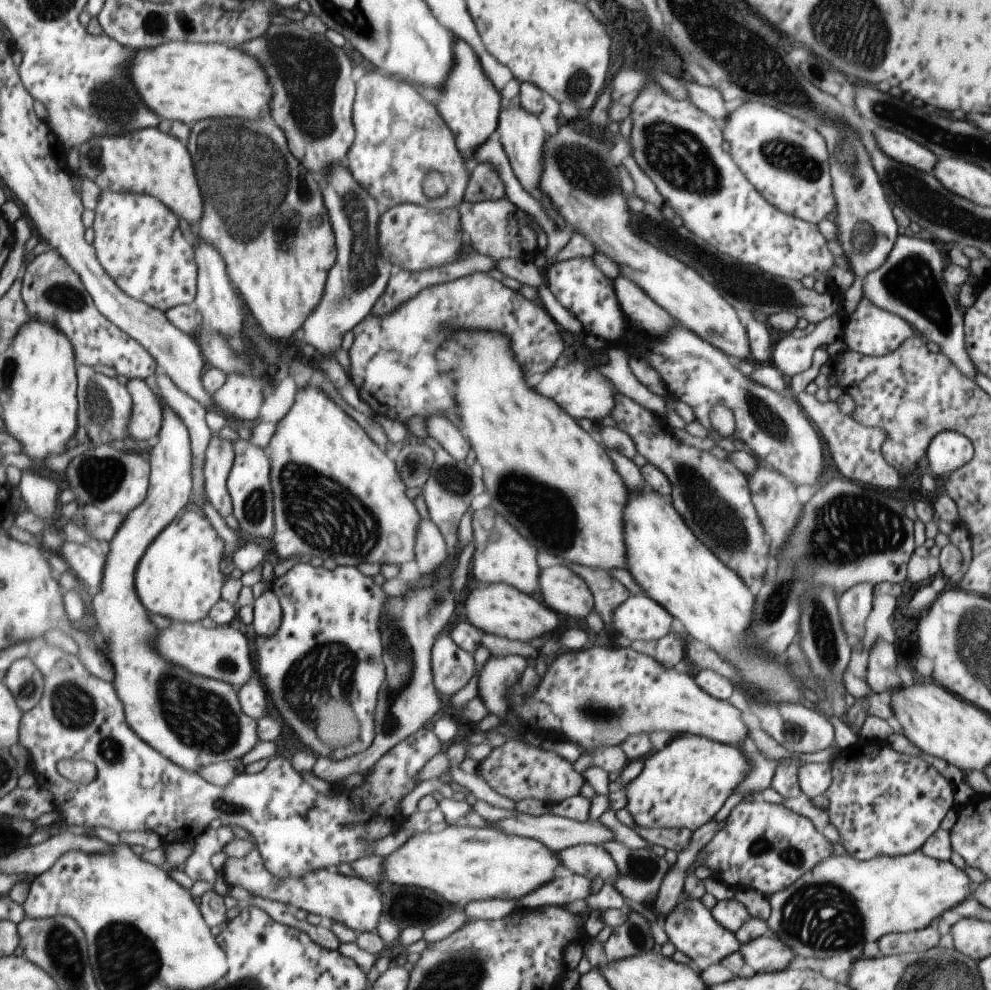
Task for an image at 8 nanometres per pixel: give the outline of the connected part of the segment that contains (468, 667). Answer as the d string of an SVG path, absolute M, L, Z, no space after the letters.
M449 633L442 634L433 648L433 680L437 682L437 691L444 696L452 696L462 690L474 677L474 657L470 652L460 648Z

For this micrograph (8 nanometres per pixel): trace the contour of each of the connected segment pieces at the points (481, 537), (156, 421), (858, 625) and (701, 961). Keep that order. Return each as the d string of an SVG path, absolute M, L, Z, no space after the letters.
M491 506L472 512L472 529L475 551L470 562L470 575L476 585L506 583L520 592L532 594L538 586L536 545L517 531Z
M134 379L128 385L135 404L129 432L138 442L152 440L164 428L165 402L152 381Z
M858 584L837 598L844 632L852 641L854 652L862 652L866 618L872 610L873 585Z
M680 898L674 910L665 919L663 928L676 950L685 948L685 955L697 964L700 971L706 970L710 965L720 964L726 956L740 948L735 933L720 926L701 899Z

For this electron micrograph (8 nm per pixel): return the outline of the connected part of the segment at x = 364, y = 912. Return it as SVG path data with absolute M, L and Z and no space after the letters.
M257 847L248 858L230 856L224 866L224 877L230 886L245 888L253 896L262 896L270 900L285 902L291 909L304 909L309 913L319 914L334 922L344 923L357 934L376 931L382 919L382 898L374 886L360 878L348 878L338 870L322 869L304 876L304 878L278 878L266 868L265 858Z

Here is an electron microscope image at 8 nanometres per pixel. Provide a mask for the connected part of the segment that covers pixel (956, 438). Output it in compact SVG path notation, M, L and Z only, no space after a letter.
M956 431L939 432L927 448L929 471L934 478L945 478L973 460L973 441Z

